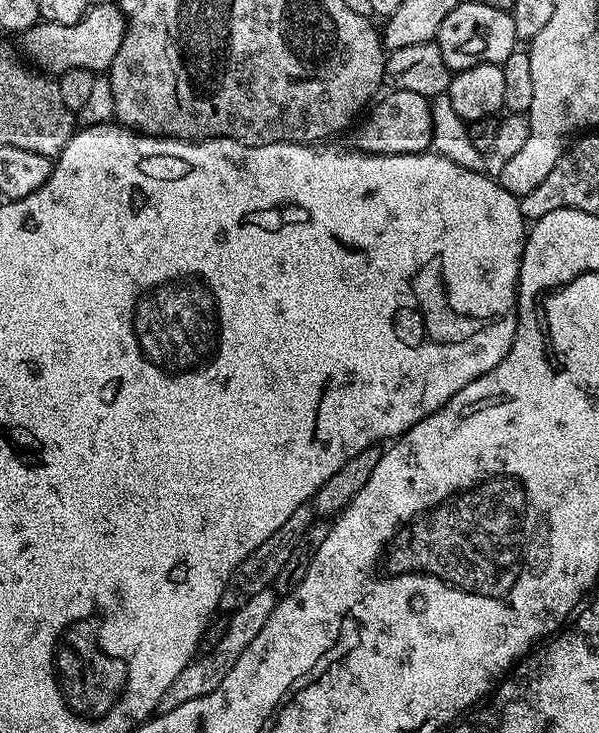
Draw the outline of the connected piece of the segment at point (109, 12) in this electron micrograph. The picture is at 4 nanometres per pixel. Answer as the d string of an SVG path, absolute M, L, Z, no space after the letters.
M97 3L95 8L90 8L88 13L78 22L73 24L50 24L38 22L32 28L19 33L20 48L25 52L29 65L35 66L45 74L59 74L66 70L90 70L97 74L107 73L108 68L114 62L114 54L118 54L118 46L122 46L122 38L126 31L124 16L115 3Z

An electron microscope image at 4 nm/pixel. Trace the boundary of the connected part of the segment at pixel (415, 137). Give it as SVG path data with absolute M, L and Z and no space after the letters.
M392 90L387 94L389 96L381 95L371 111L355 125L357 128L351 147L374 156L401 156L429 151L432 146L432 106L429 97L410 94L410 90Z

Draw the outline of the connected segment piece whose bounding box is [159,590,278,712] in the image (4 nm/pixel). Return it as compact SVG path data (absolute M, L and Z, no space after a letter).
M265 590L254 594L250 598L250 602L246 602L246 606L231 613L227 617L228 628L222 634L222 642L218 642L218 646L210 654L197 655L193 658L186 666L186 670L182 670L182 674L178 674L178 678L174 678L174 682L170 682L170 690L166 690L166 694L162 694L159 711L169 712L174 710L174 706L182 706L182 702L190 702L193 698L202 698L202 694L211 694L213 690L218 690L218 686L222 682L222 678L226 678L230 666L234 666L234 662L238 662L242 650L246 650L246 646L250 646L250 642L254 642L256 635L262 631L262 626L266 626L266 618L270 618L277 599L275 591Z

